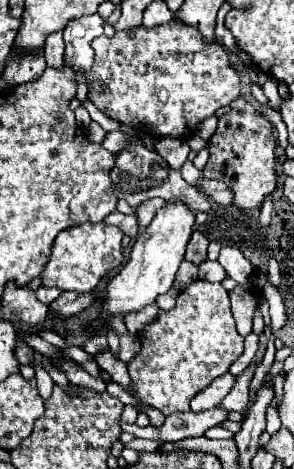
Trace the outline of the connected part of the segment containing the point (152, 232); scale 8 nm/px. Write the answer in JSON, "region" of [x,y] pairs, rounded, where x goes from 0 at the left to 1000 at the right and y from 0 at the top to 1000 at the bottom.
{"region":[[[571,429],[544,450],[531,450],[497,493],[463,505],[429,569],[388,595],[374,595],[367,629],[354,642],[354,672],[333,684],[320,684],[320,697],[306,706],[333,706],[340,693],[354,693],[381,672],[476,663],[483,655],[524,646],[544,625],[565,625],[592,603],[592,586],[626,552],[633,518],[646,514],[653,493],[660,493],[660,450],[626,429]]]}

